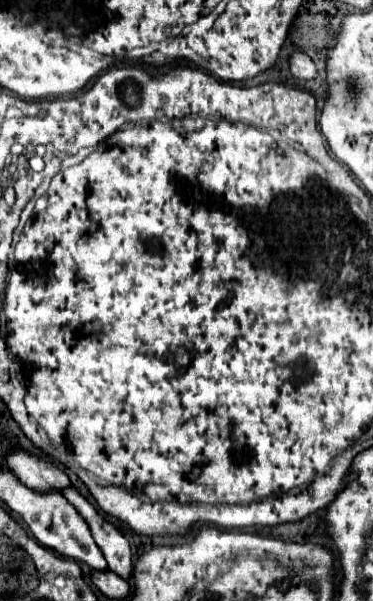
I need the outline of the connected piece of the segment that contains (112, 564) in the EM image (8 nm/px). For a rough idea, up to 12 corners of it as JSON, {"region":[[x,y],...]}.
{"region":[[74,487],[62,495],[88,523],[110,571],[130,579],[126,537]]}

